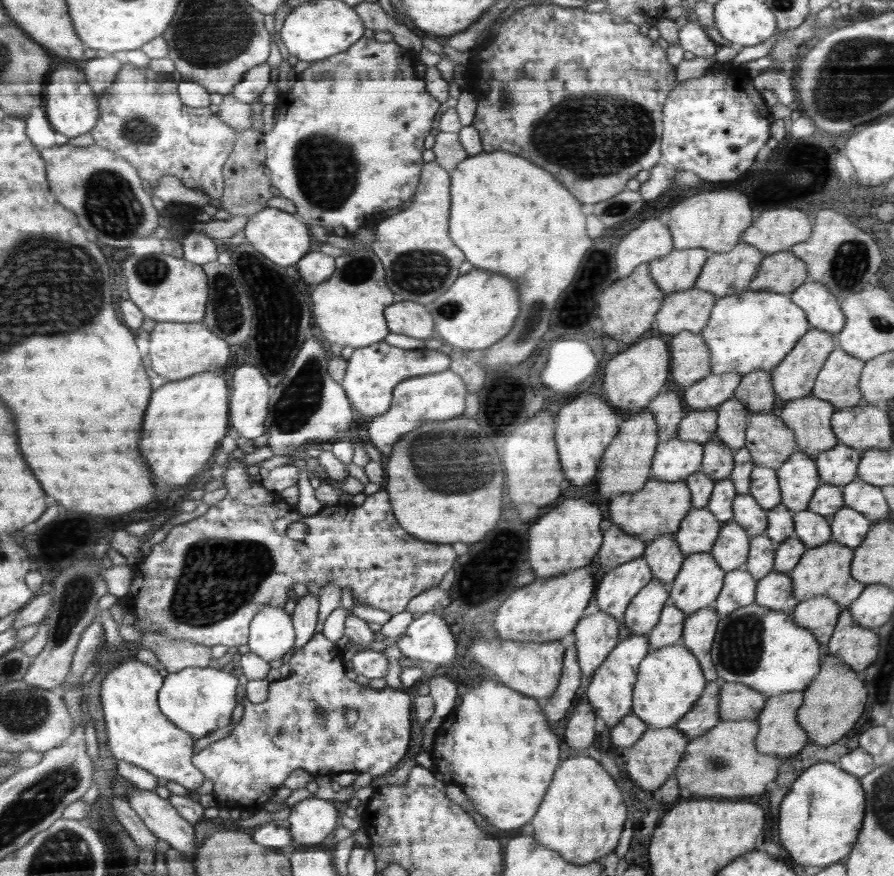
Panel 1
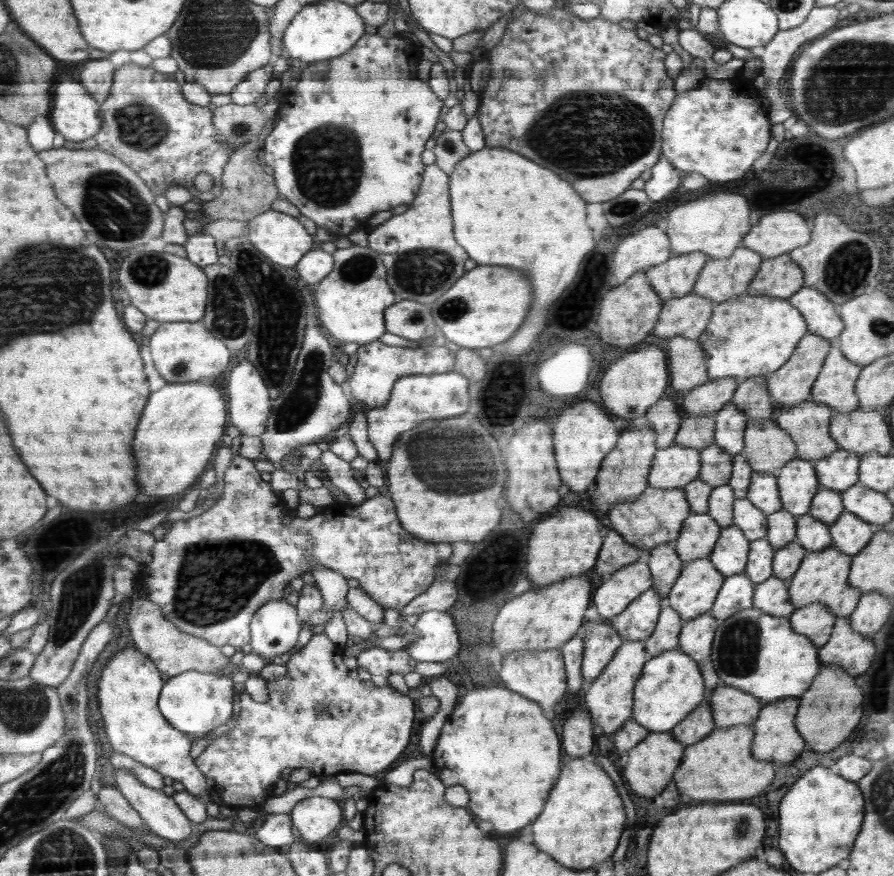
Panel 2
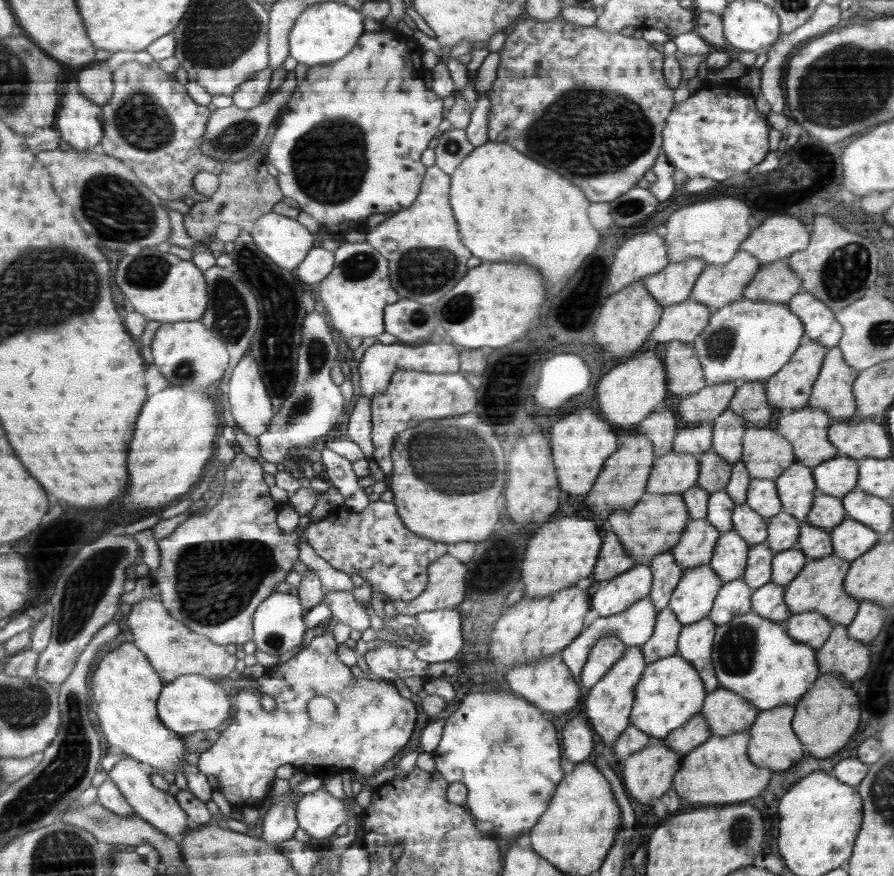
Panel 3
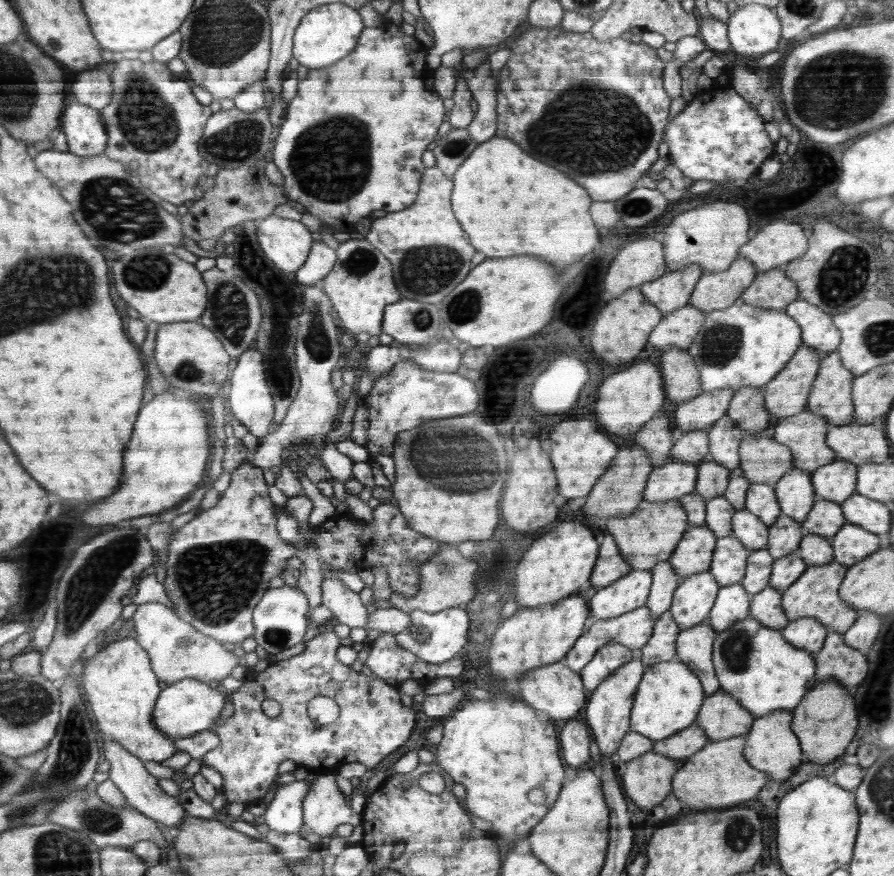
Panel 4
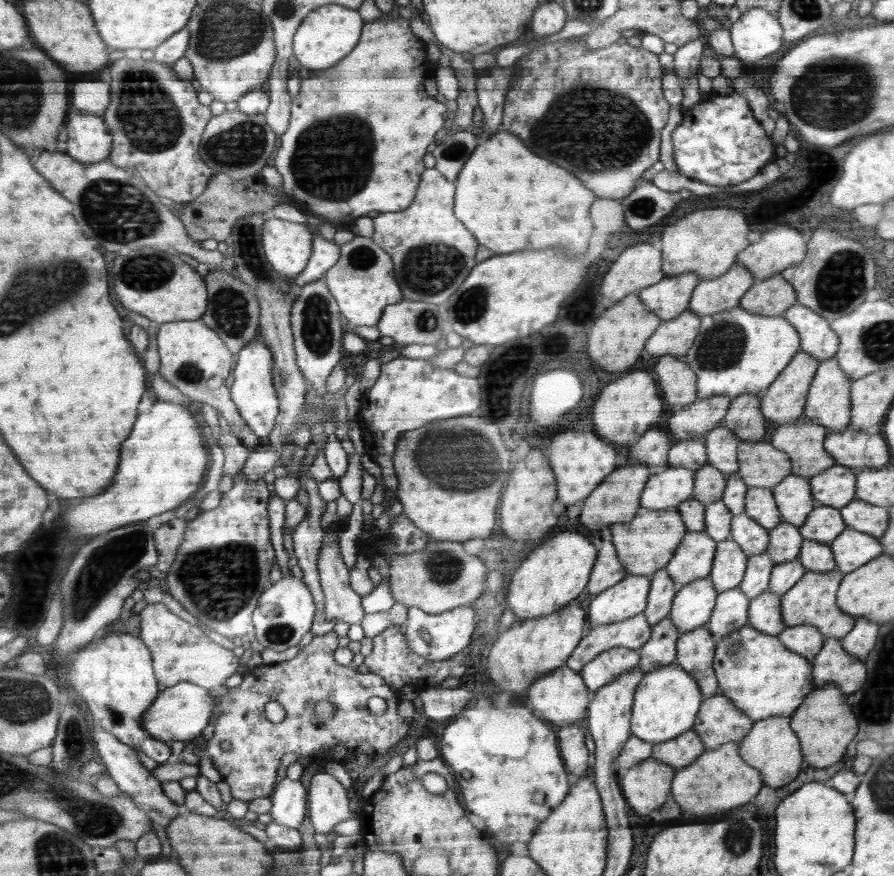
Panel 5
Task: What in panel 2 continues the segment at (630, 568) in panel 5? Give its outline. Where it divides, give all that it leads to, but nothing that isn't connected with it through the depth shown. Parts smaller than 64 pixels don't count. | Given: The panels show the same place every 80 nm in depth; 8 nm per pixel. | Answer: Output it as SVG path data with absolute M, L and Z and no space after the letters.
M649 486L633 502L615 503L608 516L608 528L621 533L631 544L642 550L652 550L657 544L674 543L683 530L683 524L692 514L687 493L683 488L652 488Z

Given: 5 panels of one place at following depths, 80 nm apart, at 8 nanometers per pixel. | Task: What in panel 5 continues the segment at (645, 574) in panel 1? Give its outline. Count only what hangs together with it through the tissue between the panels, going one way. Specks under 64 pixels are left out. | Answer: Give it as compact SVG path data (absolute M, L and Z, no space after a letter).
M628 574L626 579L592 598L588 608L589 620L596 626L643 614L650 585L650 576Z

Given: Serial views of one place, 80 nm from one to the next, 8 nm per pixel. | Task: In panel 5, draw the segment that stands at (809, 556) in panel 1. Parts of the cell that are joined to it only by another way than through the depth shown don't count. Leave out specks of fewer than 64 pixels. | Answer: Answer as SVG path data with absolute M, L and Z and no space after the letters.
M837 567L830 572L812 572L807 574L782 596L782 615L787 626L809 624L815 626L825 638L842 639L855 628L856 618L844 612L838 605L839 584L843 580L843 573Z

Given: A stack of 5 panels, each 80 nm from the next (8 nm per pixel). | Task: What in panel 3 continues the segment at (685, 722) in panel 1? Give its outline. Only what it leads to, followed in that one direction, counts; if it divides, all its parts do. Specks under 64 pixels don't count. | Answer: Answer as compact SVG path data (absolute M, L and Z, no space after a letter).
M700 711L686 725L664 737L661 743L679 752L679 754L686 755L707 742L711 736L712 732L708 727L708 722L702 717L702 712Z

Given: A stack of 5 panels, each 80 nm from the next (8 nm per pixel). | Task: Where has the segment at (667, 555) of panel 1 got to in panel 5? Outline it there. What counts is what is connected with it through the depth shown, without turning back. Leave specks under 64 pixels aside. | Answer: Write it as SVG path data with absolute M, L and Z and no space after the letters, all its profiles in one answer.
M665 568L654 572L651 576L647 605L643 614L647 617L647 621L651 624L652 628L662 618L669 616L674 597L677 593L674 583Z

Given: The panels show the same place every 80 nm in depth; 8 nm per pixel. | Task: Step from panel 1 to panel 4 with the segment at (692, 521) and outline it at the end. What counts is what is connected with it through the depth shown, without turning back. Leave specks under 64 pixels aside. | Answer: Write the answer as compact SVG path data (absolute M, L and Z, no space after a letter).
M690 525L674 554L667 561L674 572L684 580L709 570L716 546L718 539L708 527Z

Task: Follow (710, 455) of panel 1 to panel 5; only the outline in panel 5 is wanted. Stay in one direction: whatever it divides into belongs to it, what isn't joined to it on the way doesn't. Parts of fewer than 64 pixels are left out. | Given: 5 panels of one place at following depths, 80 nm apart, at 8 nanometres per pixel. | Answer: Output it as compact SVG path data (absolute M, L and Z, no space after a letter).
M707 463L695 471L695 488L691 498L708 506L723 498L727 488L727 476Z

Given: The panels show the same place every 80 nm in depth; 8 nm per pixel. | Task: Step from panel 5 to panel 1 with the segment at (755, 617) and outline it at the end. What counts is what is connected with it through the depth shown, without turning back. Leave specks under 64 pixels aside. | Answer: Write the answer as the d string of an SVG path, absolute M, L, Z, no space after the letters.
M776 572L766 575L758 581L755 603L772 610L793 612L799 600L794 595L794 582L788 573Z

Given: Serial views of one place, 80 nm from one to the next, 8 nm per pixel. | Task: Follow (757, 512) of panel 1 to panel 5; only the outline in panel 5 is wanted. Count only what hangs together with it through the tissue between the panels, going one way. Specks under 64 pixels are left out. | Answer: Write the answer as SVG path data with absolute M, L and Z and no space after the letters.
M744 512L732 517L730 538L741 545L750 558L767 550L770 532Z

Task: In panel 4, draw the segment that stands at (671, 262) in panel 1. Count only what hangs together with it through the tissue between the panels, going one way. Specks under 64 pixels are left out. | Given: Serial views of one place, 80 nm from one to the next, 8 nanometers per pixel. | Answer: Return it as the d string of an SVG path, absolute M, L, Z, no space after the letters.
M691 264L682 270L666 271L659 279L647 282L641 288L647 299L666 316L690 303L692 291L703 273L699 264Z

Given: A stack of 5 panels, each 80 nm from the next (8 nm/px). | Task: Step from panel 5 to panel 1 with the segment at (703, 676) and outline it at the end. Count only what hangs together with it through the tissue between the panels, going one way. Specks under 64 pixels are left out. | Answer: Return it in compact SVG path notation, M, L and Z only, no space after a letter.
M710 604L695 614L688 615L683 626L680 643L694 655L700 663L707 682L716 681L716 669L711 660L711 648L715 645L718 612Z

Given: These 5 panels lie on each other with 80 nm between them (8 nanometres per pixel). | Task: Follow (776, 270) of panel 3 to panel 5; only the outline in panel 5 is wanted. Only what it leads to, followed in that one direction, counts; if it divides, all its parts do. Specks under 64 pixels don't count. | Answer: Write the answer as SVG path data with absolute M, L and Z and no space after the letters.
M779 273L762 282L756 282L743 296L740 307L756 315L782 316L798 302L798 293Z

